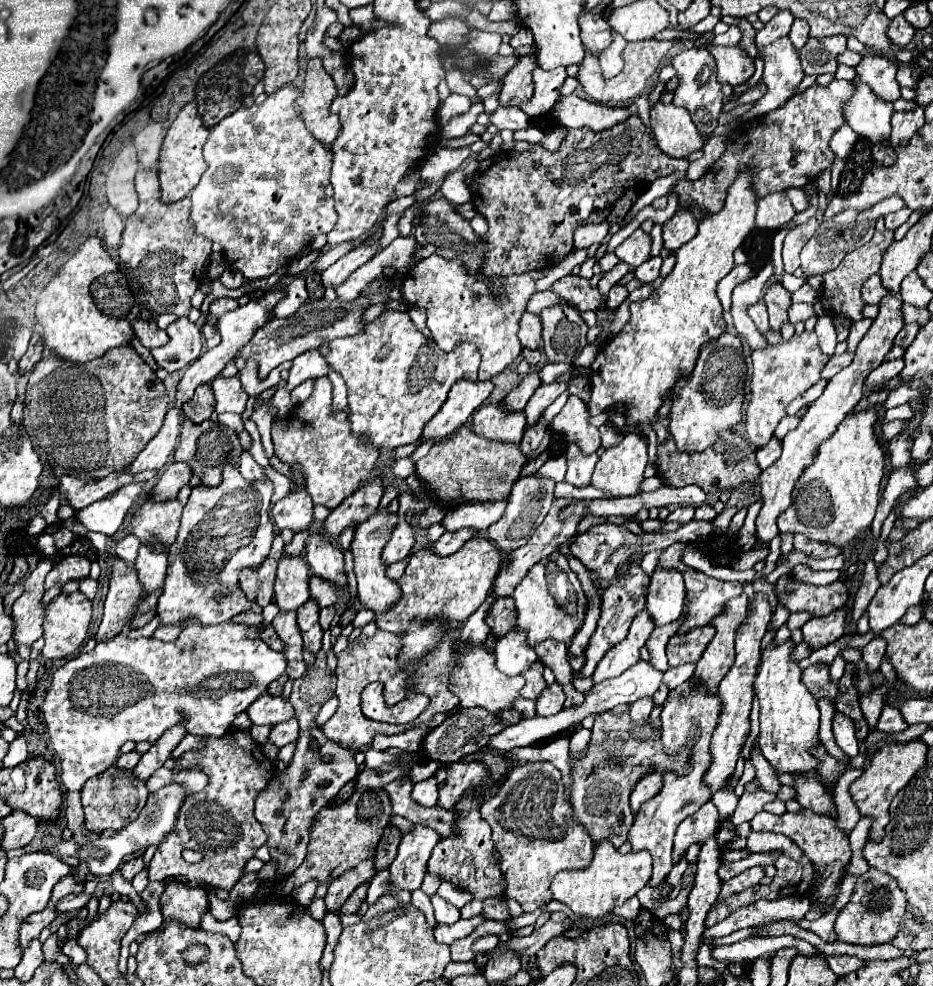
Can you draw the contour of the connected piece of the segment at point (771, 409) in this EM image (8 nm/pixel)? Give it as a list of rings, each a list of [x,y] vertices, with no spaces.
[[[804,331],[800,337],[794,335],[790,341],[782,341],[776,347],[768,345],[766,349],[752,353],[752,367],[754,367],[752,399],[746,407],[744,423],[746,423],[748,439],[756,447],[764,447],[770,441],[776,425],[780,423],[782,417],[786,417],[786,407],[796,397],[804,395],[820,379],[828,359],[830,357],[822,353],[818,347],[816,333],[808,333],[808,331]]]

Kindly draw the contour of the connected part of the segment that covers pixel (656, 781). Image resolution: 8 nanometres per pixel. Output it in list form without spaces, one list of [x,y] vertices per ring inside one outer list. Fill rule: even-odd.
[[[650,771],[646,773],[644,777],[638,779],[638,783],[634,785],[632,789],[632,795],[630,795],[630,805],[632,805],[632,811],[636,813],[638,807],[648,801],[648,797],[654,797],[658,791],[660,791],[660,785],[662,785],[662,775],[658,771]]]

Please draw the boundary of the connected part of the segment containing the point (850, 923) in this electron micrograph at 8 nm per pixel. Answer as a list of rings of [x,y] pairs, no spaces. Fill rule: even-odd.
[[[870,867],[864,875],[858,877],[850,901],[838,913],[834,931],[836,931],[838,939],[846,941],[846,943],[858,943],[858,945],[890,943],[900,929],[900,921],[902,921],[904,913],[906,913],[906,897],[904,897],[904,891],[900,889],[898,881],[892,875],[888,875],[876,867]]]

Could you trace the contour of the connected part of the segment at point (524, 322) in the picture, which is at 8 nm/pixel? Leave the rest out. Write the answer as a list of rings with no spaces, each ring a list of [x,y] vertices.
[[[528,311],[522,315],[518,339],[528,349],[540,349],[542,347],[542,325],[540,325],[538,315],[528,313]]]

